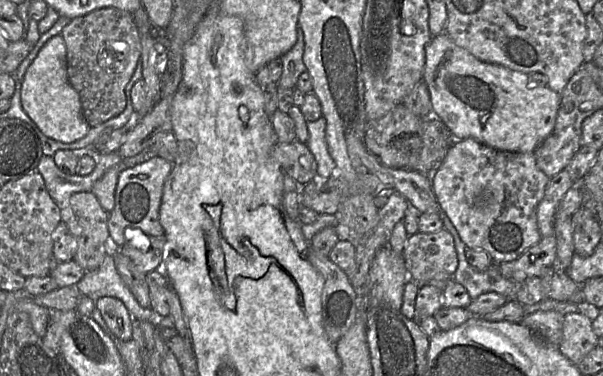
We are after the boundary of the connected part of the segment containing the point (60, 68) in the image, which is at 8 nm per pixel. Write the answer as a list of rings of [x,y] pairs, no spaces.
[[[61,34],[46,41],[27,68],[21,85],[21,104],[42,133],[53,140],[72,143],[88,133],[90,126],[83,115],[79,94],[68,79],[67,50]]]

